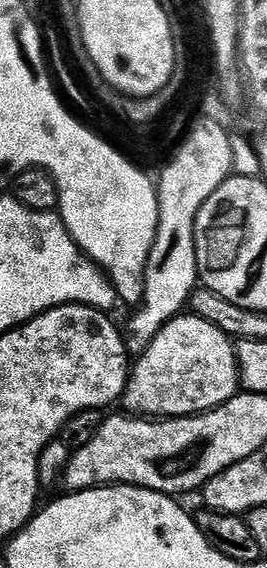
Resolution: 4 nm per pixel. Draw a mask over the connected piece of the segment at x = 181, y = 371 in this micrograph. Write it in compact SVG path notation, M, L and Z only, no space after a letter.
M186 313L177 321L163 327L150 346L141 352L142 360L133 364L126 385L124 404L127 412L142 417L169 417L185 419L193 415L203 415L224 406L240 391L240 372L235 340L225 335L216 325L204 321L199 315Z

